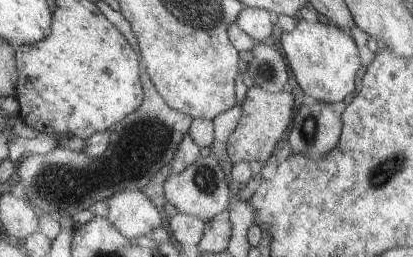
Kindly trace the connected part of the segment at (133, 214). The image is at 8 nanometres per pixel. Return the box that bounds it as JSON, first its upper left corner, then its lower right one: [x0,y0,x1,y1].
[105,190,162,236]

